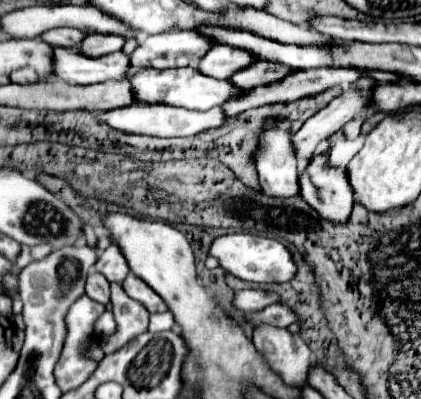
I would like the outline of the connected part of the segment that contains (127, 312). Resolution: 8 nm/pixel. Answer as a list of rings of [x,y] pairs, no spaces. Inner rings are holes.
[[[111,283],[111,303],[113,303],[113,317],[115,317],[117,329],[113,335],[103,337],[101,347],[105,353],[117,351],[139,333],[145,333],[149,325],[147,309],[135,299],[127,297],[127,293],[119,283]]]

